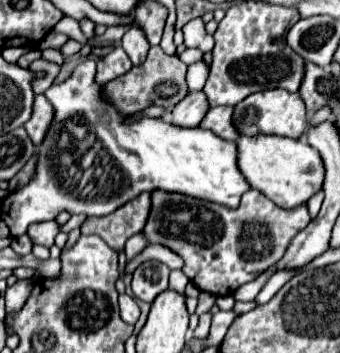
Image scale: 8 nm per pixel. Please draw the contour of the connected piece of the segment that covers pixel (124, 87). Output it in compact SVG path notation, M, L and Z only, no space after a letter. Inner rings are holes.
M152 47L148 53L148 59L142 65L132 67L128 73L124 73L104 85L104 99L124 115L142 111L148 105L174 107L178 101L182 101L184 95L188 95L186 67L188 65L184 65L176 55L166 55L162 51L162 47Z

